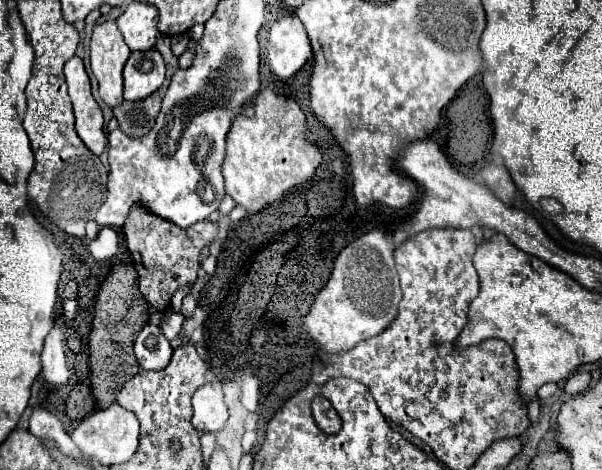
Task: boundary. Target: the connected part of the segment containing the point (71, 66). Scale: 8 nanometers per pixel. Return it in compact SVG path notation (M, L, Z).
M72 56L64 64L64 76L68 82L68 94L74 104L74 116L76 116L76 132L86 142L86 146L100 156L106 148L106 136L104 136L104 118L102 110L96 104L92 92L90 92L90 78L84 70L84 64L78 56Z

